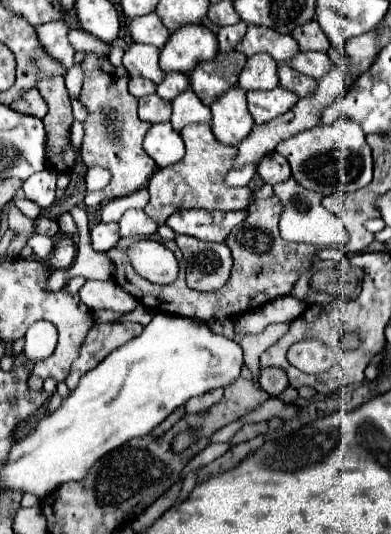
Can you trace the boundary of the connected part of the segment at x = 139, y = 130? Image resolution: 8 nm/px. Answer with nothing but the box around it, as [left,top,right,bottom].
[80,54,156,208]

